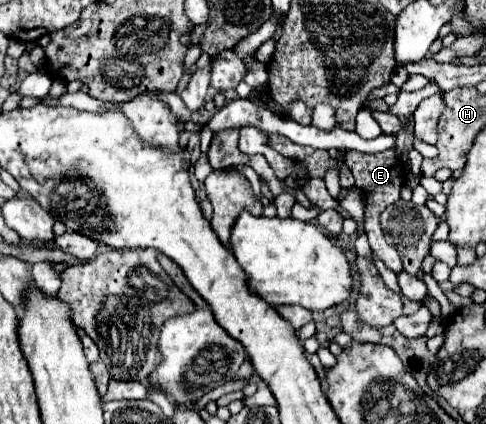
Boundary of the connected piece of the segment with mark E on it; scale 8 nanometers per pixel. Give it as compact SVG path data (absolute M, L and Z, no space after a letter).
M395 149L375 153L375 155L361 155L357 151L349 151L345 163L347 163L347 167L351 169L351 173L355 177L355 187L361 189L365 193L365 199L367 199L367 205L365 205L365 233L367 233L367 239L369 239L369 245L371 245L373 253L385 263L387 269L391 269L393 273L401 273L403 271L401 259L399 259L395 247L387 245L385 235L383 235L381 225L379 225L379 215L387 205L391 205L399 199L399 189L405 181L405 167L395 157Z

